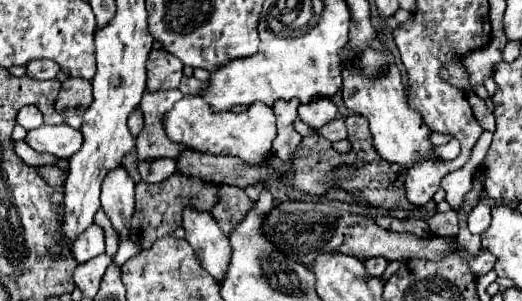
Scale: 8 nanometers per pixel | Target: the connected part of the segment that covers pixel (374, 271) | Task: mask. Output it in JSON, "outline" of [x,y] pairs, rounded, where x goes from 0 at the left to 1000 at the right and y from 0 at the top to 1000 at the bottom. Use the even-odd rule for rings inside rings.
{"outline":[[[707,857],[707,864],[699,870],[699,890],[703,890],[703,910],[707,910],[707,917],[726,924],[726,917],[734,910],[734,897],[738,897],[741,877],[745,877],[745,870],[741,870],[738,857]]]}

